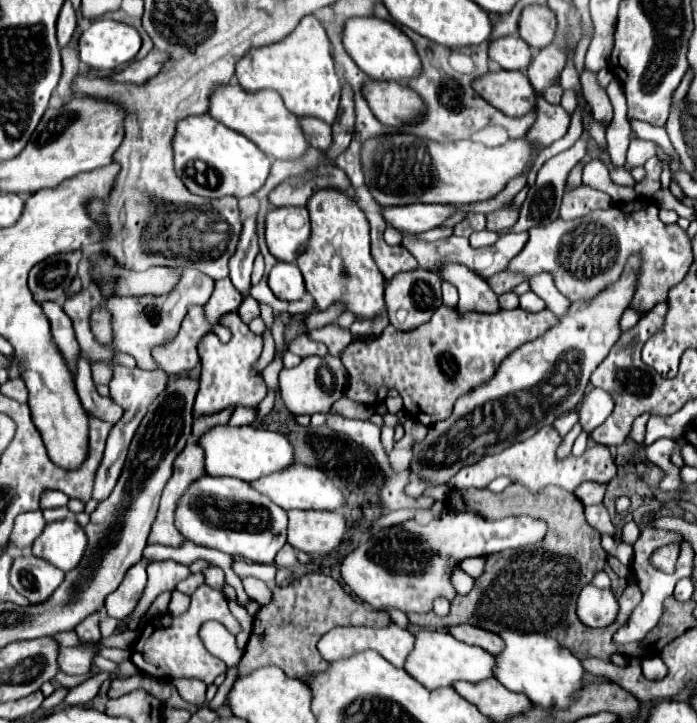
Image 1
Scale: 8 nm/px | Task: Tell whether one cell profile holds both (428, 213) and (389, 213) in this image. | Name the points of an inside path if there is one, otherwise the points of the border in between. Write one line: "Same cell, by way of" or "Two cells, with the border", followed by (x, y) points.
Same cell, by way of (408, 217)

